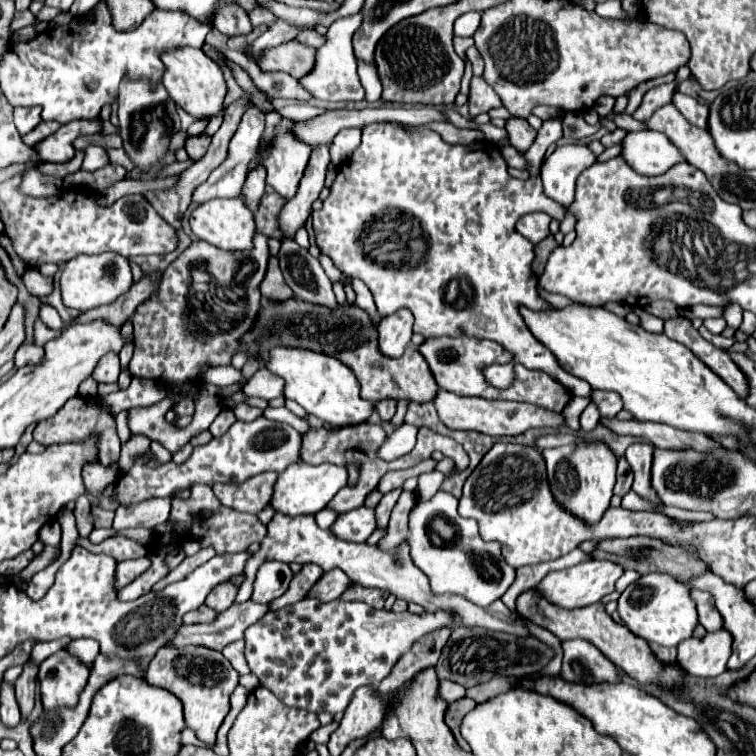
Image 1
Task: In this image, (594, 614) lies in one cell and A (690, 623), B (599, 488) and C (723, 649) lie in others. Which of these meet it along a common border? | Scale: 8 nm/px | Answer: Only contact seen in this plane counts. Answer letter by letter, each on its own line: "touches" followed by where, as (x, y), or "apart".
A: touches (634, 633)
B: apart
C: touches (680, 668)

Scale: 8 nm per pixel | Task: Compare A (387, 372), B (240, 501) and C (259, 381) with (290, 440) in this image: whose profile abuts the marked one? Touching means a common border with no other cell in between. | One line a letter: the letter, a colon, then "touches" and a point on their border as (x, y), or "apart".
A: apart
B: touches (248, 479)
C: apart

